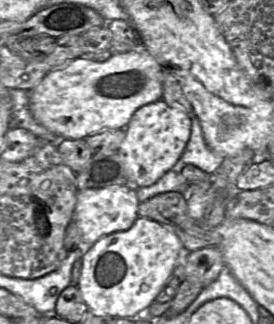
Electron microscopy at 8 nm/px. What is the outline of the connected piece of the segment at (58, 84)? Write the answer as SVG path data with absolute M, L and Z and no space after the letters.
M146 49L113 53L104 62L81 56L49 71L29 91L30 110L40 124L60 139L125 129L139 107L162 98L163 72Z

